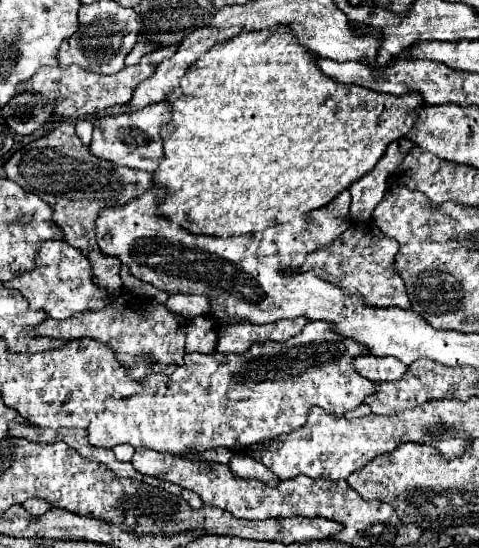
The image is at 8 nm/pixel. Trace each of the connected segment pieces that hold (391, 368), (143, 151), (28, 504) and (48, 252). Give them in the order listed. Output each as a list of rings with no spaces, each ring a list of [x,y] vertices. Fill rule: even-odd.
[[[366,355],[366,357],[358,357],[354,361],[354,369],[376,383],[382,381],[396,381],[406,373],[406,367],[394,359],[394,357],[374,357],[374,355]]]
[[[154,103],[134,113],[110,115],[94,121],[94,135],[90,143],[90,151],[96,157],[114,161],[118,165],[126,165],[130,169],[142,169],[148,173],[156,173],[162,163],[162,141],[158,137],[162,125],[166,125],[172,117],[170,103]]]
[[[28,499],[28,501],[22,503],[22,507],[24,507],[32,517],[40,517],[40,515],[44,515],[52,505],[50,505],[48,501],[44,501],[44,499]]]
[[[46,241],[40,247],[36,257],[36,269],[30,273],[22,273],[12,281],[4,283],[18,289],[30,303],[30,309],[44,309],[52,319],[68,319],[78,311],[96,311],[108,309],[110,305],[124,305],[130,299],[126,289],[118,289],[118,293],[106,293],[92,281],[90,261],[86,261],[84,253],[66,245],[66,241]],[[68,251],[68,255],[64,253]]]

